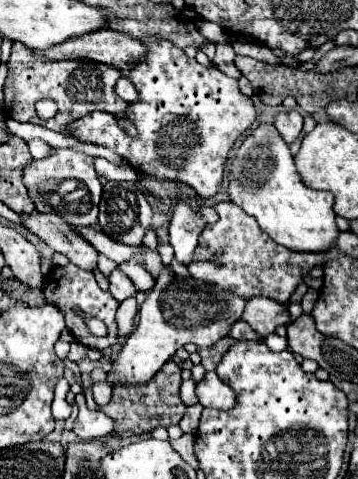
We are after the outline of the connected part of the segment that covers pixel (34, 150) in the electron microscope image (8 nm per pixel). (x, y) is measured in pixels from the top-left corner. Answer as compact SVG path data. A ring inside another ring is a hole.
M29 140L27 144L29 144L29 150L31 150L31 156L37 158L37 160L47 158L47 156L51 156L51 152L53 152L53 148L51 148L49 144L41 142L41 140Z

